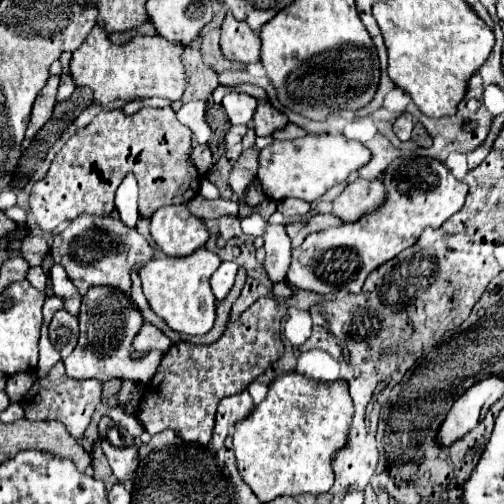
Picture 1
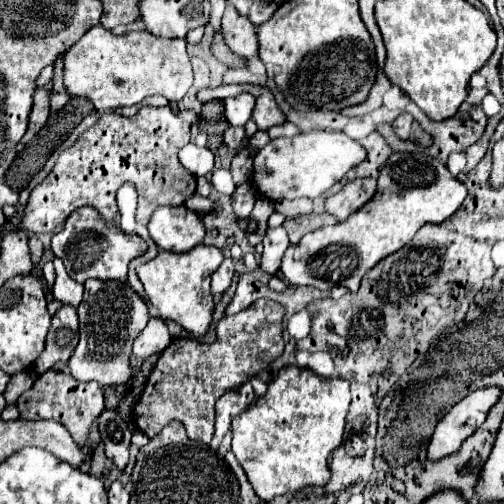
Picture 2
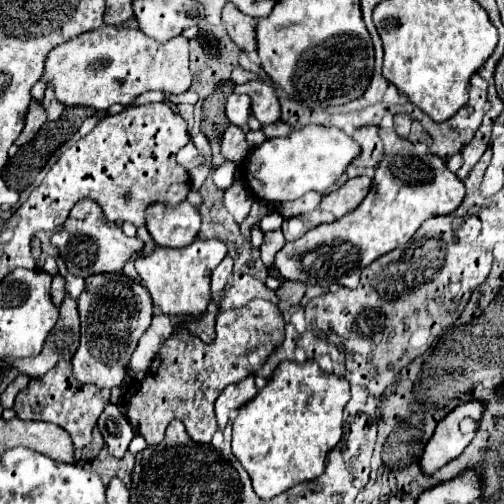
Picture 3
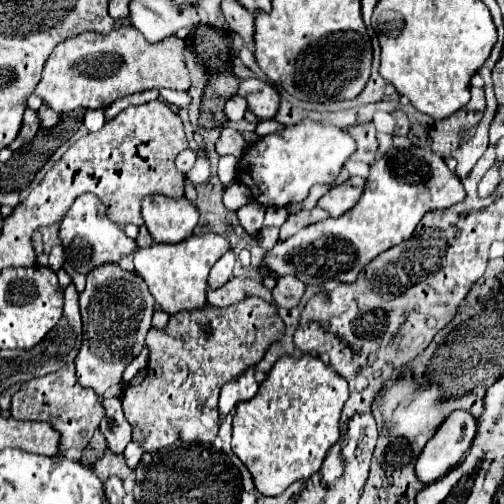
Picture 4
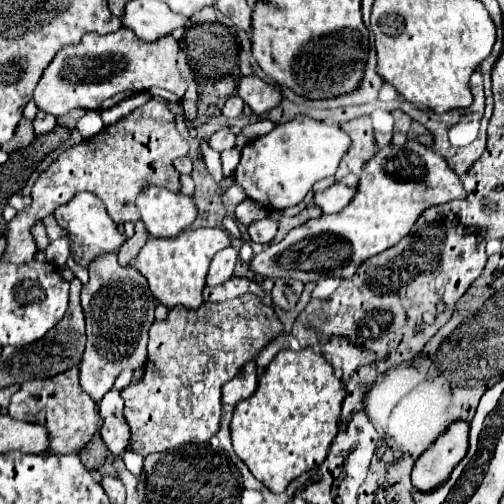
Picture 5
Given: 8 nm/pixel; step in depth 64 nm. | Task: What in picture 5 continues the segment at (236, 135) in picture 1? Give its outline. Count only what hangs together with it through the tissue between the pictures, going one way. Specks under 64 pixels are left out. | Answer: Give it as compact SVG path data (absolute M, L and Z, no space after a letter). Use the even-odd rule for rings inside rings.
M220 128L218 132L214 132L212 136L210 136L210 148L212 150L216 150L216 152L224 152L226 148L234 148L234 140L236 140L236 136L228 130L228 128Z

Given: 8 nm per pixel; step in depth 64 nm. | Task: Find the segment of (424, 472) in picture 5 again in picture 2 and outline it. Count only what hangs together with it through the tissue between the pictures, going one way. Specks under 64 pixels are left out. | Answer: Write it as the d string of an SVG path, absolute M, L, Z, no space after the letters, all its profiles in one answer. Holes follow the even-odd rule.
M498 388L476 390L458 402L436 426L428 444L428 460L436 462L460 450L466 438L470 438L486 420L488 410L500 396Z

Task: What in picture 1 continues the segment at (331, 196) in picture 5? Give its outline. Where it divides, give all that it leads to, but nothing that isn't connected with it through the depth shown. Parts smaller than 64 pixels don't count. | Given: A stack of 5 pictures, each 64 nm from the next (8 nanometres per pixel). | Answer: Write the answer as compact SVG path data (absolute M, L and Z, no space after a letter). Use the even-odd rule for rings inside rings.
M356 178L354 182L348 182L344 192L332 202L332 214L338 216L342 222L358 220L364 212L370 212L372 208L378 208L386 198L386 190L382 186L382 180L364 180Z

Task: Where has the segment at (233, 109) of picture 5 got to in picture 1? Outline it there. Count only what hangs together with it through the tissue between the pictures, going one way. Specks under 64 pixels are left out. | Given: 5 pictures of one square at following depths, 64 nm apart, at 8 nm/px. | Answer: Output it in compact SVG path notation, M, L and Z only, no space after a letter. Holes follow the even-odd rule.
M228 94L222 100L222 106L230 118L230 124L248 124L256 110L256 98L250 94Z

